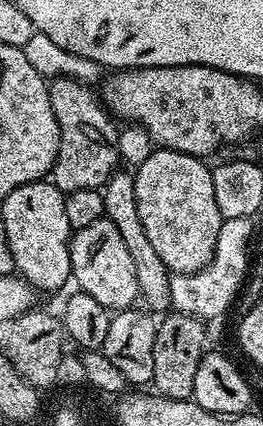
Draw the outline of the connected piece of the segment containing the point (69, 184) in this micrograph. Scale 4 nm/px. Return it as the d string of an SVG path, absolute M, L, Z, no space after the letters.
M56 77L49 85L49 99L59 124L59 150L49 180L64 195L86 189L102 190L120 168L121 162L119 129L107 112L100 94L92 86L83 85L73 77Z

